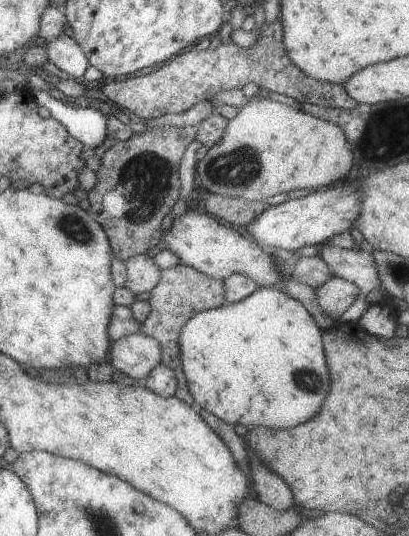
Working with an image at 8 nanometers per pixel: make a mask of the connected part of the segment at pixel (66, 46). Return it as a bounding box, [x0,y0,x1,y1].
[41,33,88,78]

